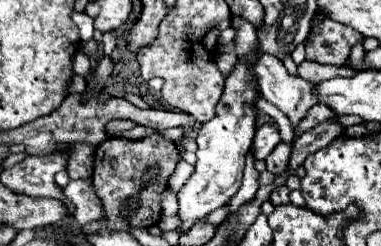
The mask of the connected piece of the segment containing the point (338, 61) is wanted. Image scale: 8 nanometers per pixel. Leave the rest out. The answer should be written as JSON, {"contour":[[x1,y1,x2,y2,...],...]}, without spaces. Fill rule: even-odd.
{"contour":[[326,18,322,26,308,38,306,60,318,64,344,66,352,46,362,40,364,36,360,32,354,32,354,28,346,24,336,24,334,20]]}

